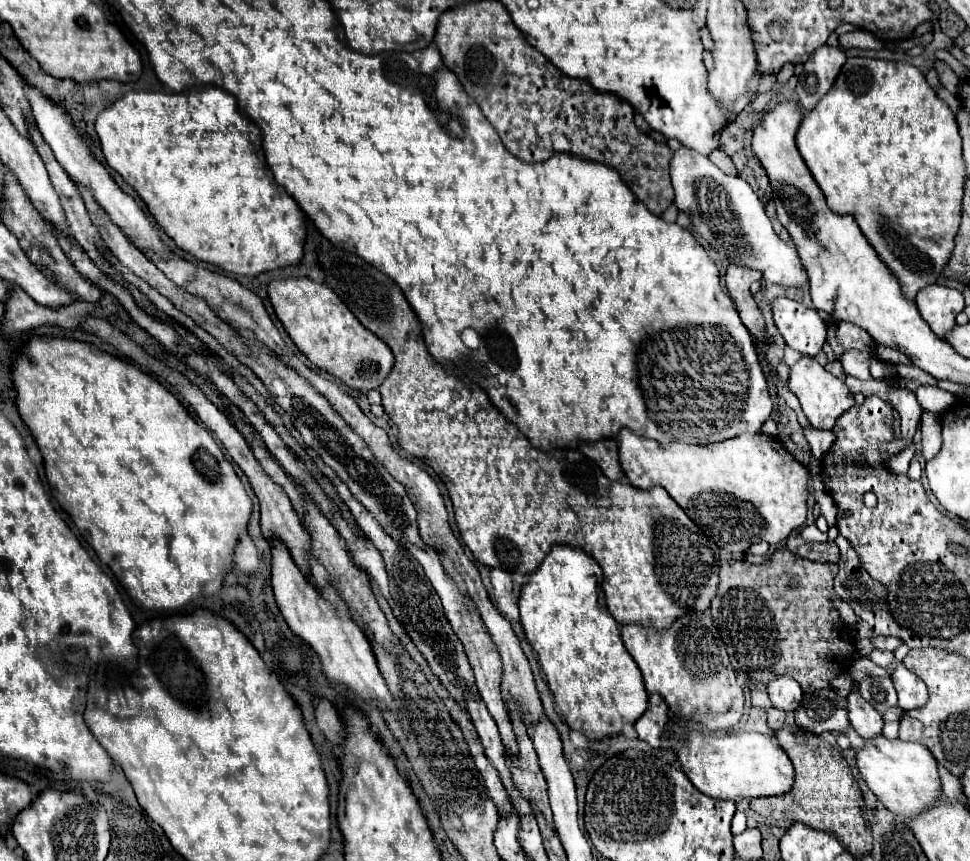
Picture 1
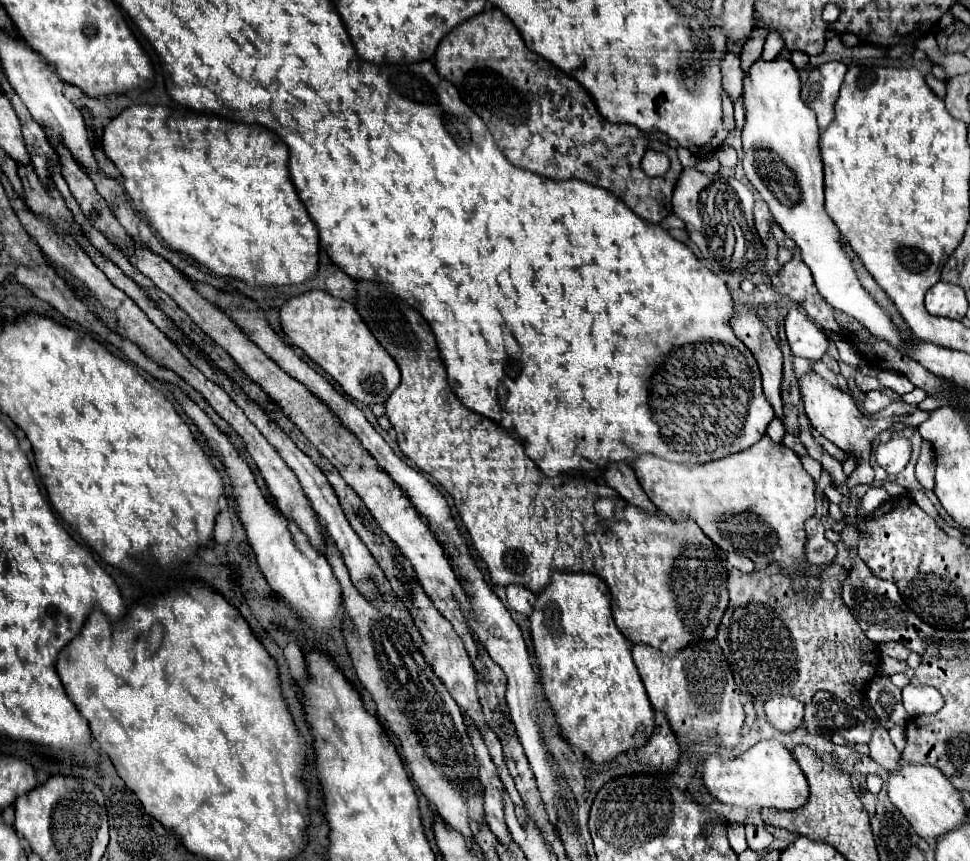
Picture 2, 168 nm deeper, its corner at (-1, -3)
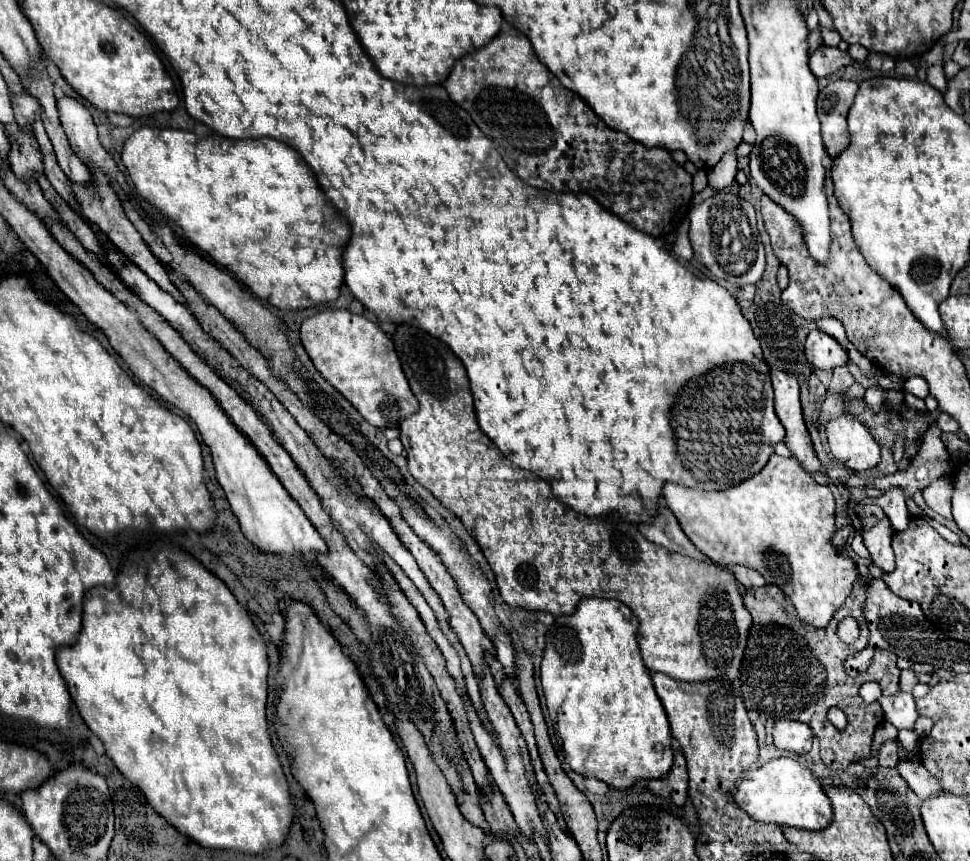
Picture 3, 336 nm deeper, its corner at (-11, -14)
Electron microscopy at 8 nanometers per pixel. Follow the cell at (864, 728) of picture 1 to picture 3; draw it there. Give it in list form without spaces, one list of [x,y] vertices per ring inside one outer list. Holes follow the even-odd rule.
[[[899,761],[897,767],[899,775],[907,781],[907,785],[921,797],[927,799],[935,793],[941,793],[941,785],[929,775],[929,771],[925,767],[921,767],[921,763],[915,761]]]

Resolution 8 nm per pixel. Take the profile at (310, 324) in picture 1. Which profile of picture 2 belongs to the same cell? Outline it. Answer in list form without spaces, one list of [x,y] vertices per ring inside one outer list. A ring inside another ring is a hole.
[[[321,290],[305,292],[283,304],[281,328],[297,348],[301,348],[357,402],[365,402],[369,406],[383,404],[401,382],[395,360],[375,340],[353,302],[333,298]]]

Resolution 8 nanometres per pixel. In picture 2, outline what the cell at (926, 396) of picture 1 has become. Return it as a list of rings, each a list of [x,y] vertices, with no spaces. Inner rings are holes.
[[[881,370],[879,374],[877,374],[877,380],[881,382],[881,386],[883,388],[887,388],[887,390],[893,390],[893,392],[897,392],[899,396],[903,396],[903,394],[907,394],[907,392],[911,392],[915,386],[903,376],[903,374],[897,374],[897,372],[887,372],[887,370]]]

